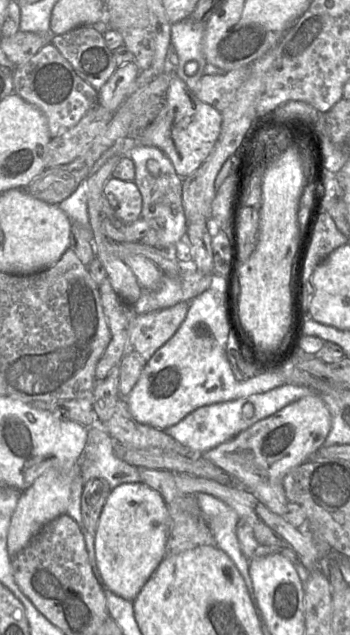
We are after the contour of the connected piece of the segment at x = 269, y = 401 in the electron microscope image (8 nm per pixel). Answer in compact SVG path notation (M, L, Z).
M285 383L265 393L254 394L248 397L230 400L226 402L219 402L215 404L202 406L195 411L188 414L177 424L168 427L165 432L173 439L177 440L185 448L191 450L191 455L200 456L202 453L232 439L242 431L251 427L260 420L274 415L276 412L285 406L305 397L308 395L316 395L306 387L299 386L293 383Z

